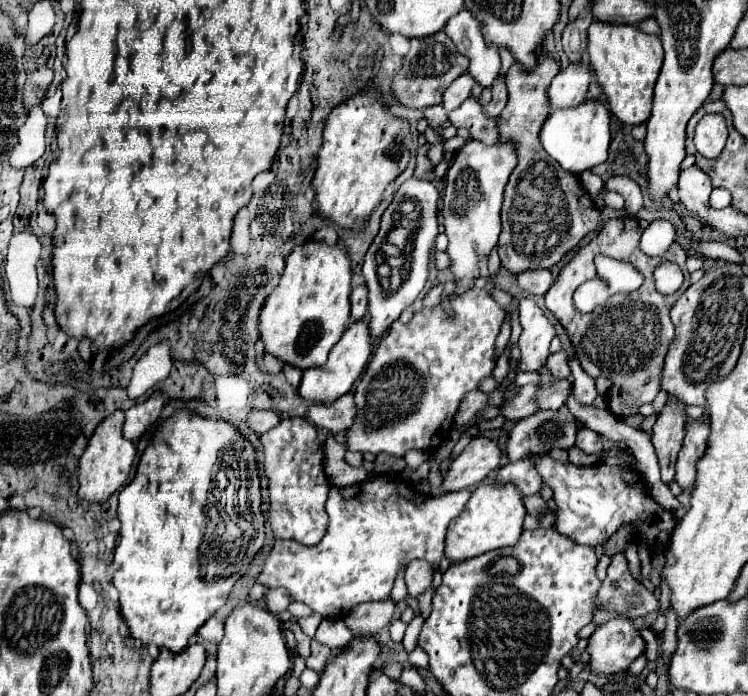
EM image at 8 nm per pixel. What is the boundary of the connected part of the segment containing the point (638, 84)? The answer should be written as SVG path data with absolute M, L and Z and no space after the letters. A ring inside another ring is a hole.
M593 21L589 27L589 61L597 83L607 97L611 113L625 125L645 123L651 115L653 87L663 63L663 47L657 35L645 35L633 25Z

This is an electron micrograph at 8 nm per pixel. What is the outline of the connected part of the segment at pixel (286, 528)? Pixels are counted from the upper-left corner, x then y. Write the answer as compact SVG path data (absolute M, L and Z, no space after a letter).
M283 417L277 427L259 437L263 443L263 467L269 479L269 509L275 539L295 539L311 547L317 545L327 531L325 501L329 479L323 471L323 445L317 439L317 429L301 417Z

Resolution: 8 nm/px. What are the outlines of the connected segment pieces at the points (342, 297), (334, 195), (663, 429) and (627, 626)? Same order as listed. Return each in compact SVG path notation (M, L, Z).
M313 239L299 243L287 257L277 289L265 299L259 311L257 329L265 353L303 371L321 367L327 361L329 349L341 339L349 325L349 291L351 261L343 247Z
M363 91L335 107L323 131L319 165L313 177L319 215L343 229L353 229L357 221L367 221L385 187L407 167L411 147L409 123L393 117L383 107L379 91Z
M671 399L667 401L663 413L659 415L651 435L655 453L659 457L663 483L673 481L675 477L675 459L677 459L677 451L681 447L683 435L685 435L685 407L681 407Z
M615 617L603 627L597 627L589 637L589 669L597 675L627 671L643 649L645 641L633 623L629 619Z

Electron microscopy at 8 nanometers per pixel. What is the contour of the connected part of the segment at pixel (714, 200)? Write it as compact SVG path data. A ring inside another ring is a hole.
M715 188L710 195L709 203L714 209L724 209L731 203L731 194L728 190Z

